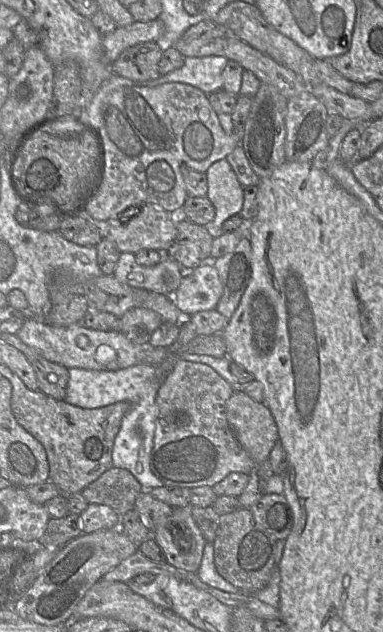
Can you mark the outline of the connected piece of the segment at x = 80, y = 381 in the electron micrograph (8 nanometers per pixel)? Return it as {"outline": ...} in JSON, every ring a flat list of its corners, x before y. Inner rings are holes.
{"outline":[[136,364,119,370,87,370,70,368,64,401,72,405,95,409,117,402,129,402,130,410,124,415,112,450,112,466,129,471,144,492,163,486,150,469,155,421,156,396,161,385,159,368,152,364]]}

